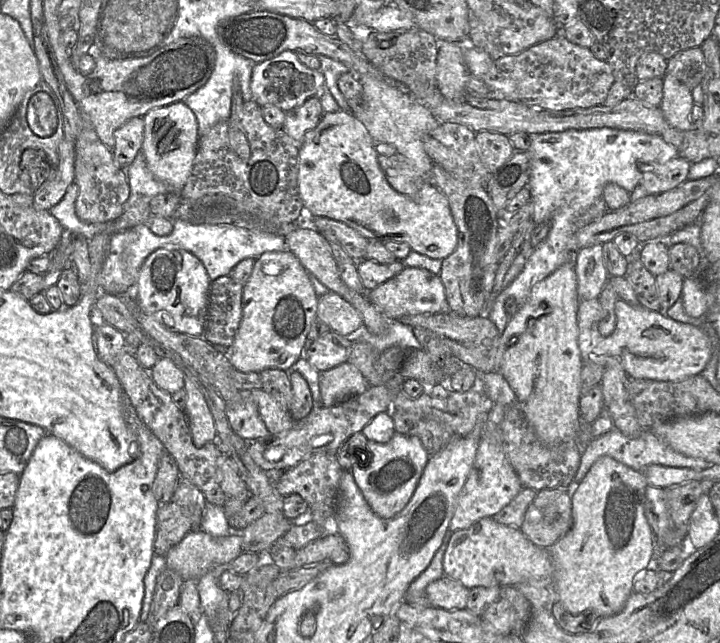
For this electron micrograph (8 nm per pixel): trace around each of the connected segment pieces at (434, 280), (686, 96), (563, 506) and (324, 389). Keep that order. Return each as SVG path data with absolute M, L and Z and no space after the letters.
M405 267L395 277L364 294L388 319L448 312L445 289L439 274L433 274L425 268Z
M665 74L660 109L672 127L682 131L695 127L690 118L693 103L691 89L676 77Z
M545 489L537 492L520 530L535 546L550 549L571 525L571 492L568 489Z
M348 361L321 372L319 385L321 401L325 406L361 394L369 386L360 370Z

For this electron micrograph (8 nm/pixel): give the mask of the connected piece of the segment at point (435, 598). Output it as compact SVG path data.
M446 575L431 582L425 588L430 605L445 610L464 609L469 591L459 581Z

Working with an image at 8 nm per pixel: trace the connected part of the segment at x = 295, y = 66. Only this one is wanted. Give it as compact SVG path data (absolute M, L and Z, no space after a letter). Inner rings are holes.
M284 51L279 55L255 64L251 71L251 100L261 108L274 105L284 112L302 105L308 98L319 96L325 90L325 78L322 72L305 66L298 59L297 53Z

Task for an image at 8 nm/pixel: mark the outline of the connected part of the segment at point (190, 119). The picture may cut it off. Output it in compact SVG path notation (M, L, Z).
M184 101L154 108L144 115L145 131L141 152L144 153L148 169L160 180L166 182L171 188L180 192L193 166L199 144L198 123L193 111Z

